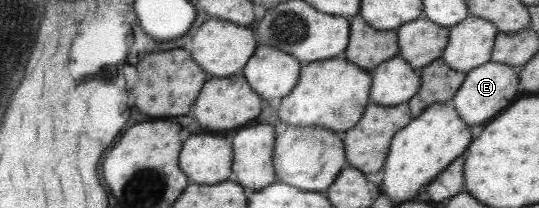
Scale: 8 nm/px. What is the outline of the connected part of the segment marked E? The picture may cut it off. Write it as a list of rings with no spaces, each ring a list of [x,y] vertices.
[[[488,60],[465,73],[463,82],[456,90],[454,97],[451,97],[445,104],[456,111],[464,124],[480,125],[480,123],[490,121],[494,115],[498,115],[514,99],[514,95],[520,95],[519,87],[516,68]]]

